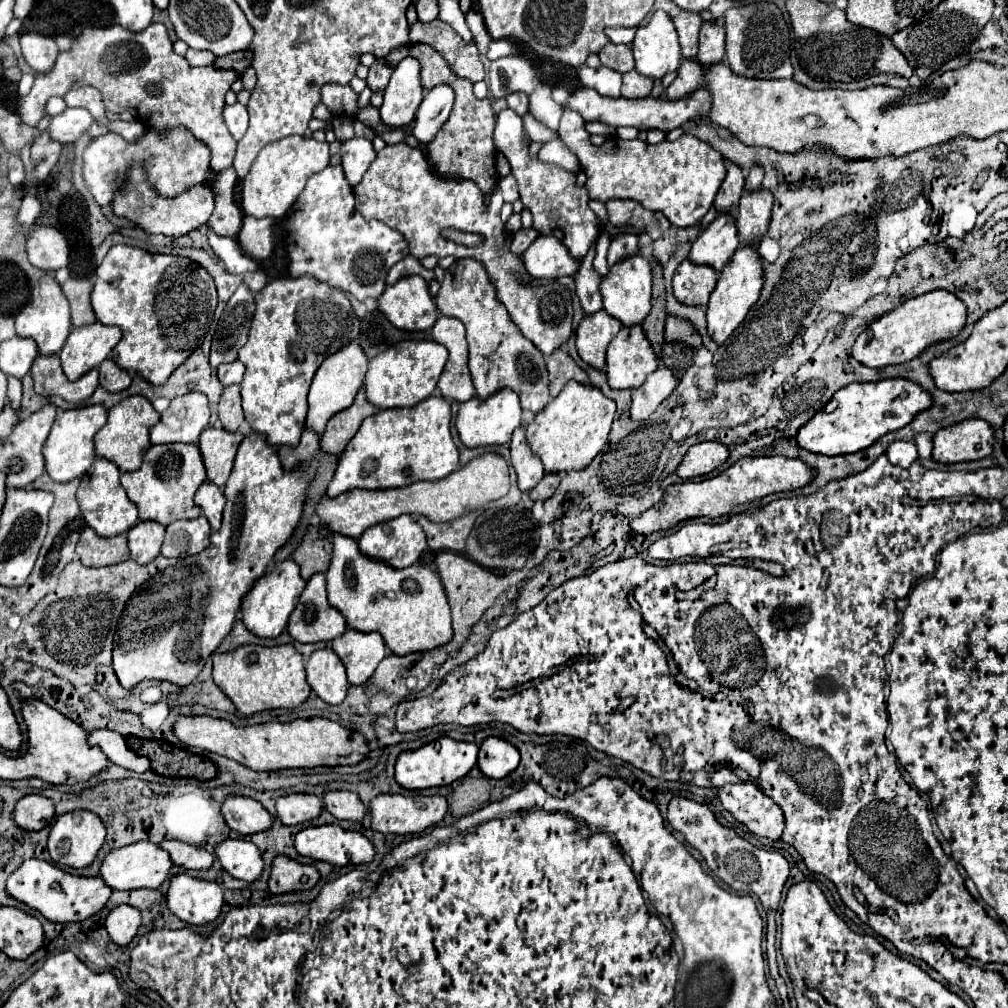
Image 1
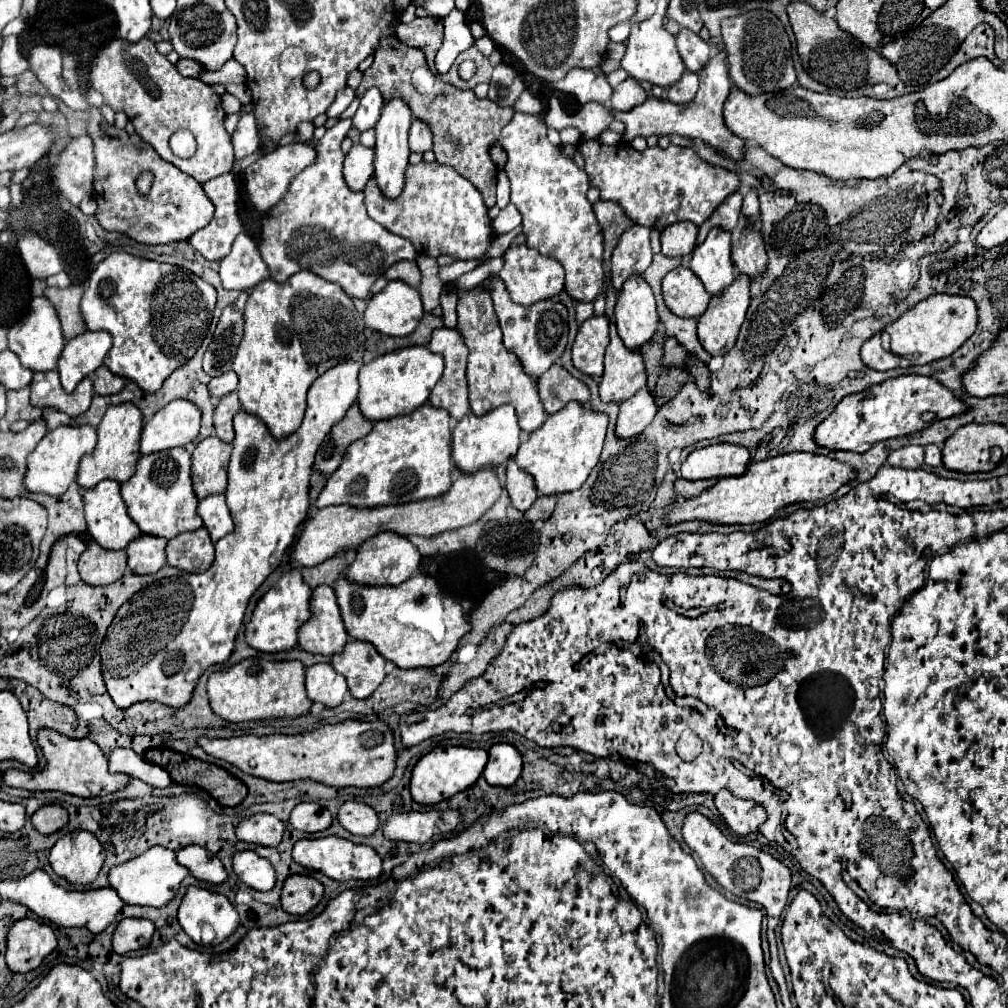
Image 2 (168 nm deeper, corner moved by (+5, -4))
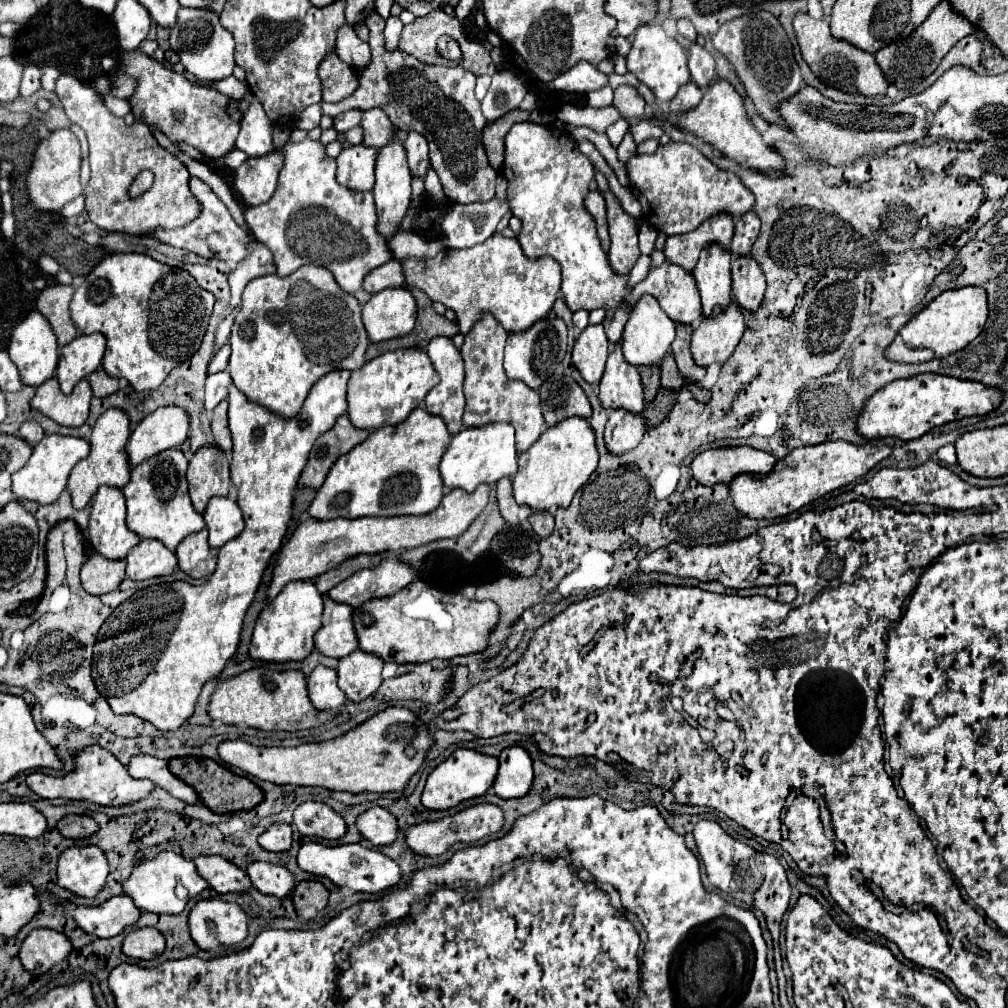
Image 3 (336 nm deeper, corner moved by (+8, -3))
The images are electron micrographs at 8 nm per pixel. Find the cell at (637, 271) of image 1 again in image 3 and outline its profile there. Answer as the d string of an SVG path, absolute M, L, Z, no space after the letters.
M642 296L638 306L630 310L630 318L624 328L624 338L622 338L622 350L624 358L632 366L658 366L662 358L672 350L672 342L676 338L676 322L668 318L668 314L658 306L656 298L652 296Z

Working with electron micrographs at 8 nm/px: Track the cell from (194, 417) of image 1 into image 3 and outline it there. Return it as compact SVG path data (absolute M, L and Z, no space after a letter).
M158 408L156 412L148 414L130 434L126 444L130 466L138 466L168 448L178 448L188 438L188 432L190 418L182 408Z

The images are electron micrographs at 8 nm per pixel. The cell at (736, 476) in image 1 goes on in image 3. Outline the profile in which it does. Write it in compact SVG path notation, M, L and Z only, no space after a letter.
M834 440L834 442L822 442L816 446L802 446L792 450L786 460L778 460L776 468L768 472L768 476L736 476L736 480L730 482L732 500L740 512L752 518L782 518L788 516L802 506L810 504L812 500L846 486L854 482L856 478L864 476L870 468L874 468L880 460L888 458L892 454L892 448L886 444L848 444L846 440Z

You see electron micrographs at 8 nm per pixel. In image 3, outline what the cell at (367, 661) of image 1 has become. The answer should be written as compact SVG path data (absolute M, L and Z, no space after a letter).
M356 650L346 658L340 658L338 664L338 686L346 694L350 702L362 702L372 696L380 684L384 660L378 656L366 654L364 650Z

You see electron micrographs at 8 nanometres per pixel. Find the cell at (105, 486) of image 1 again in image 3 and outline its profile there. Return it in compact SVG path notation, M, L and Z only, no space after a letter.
M100 488L92 502L90 542L108 560L124 560L140 542L140 536L126 528L126 504L122 490Z

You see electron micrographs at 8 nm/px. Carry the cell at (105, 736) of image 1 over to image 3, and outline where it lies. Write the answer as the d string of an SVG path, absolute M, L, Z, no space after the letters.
M138 754L132 758L132 762L126 766L128 772L134 778L148 778L154 784L158 784L160 788L168 790L174 798L180 798L188 804L202 804L198 792L194 788L190 788L188 784L184 784L178 776L174 776L168 768L168 760L158 760L154 756L146 756L146 754Z

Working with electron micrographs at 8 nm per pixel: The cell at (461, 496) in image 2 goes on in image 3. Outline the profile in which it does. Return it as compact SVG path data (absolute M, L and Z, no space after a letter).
M480 484L472 496L468 492L450 490L440 506L424 516L400 516L400 518L388 518L388 520L372 520L372 518L360 518L360 520L304 520L300 526L294 530L290 540L282 546L276 566L272 572L272 582L268 588L268 600L276 598L280 590L292 582L292 580L314 580L320 574L336 568L344 560L358 556L358 554L394 554L400 556L404 550L418 548L422 544L442 540L442 538L456 538L460 536L472 522L474 518L486 508L488 504L488 486Z

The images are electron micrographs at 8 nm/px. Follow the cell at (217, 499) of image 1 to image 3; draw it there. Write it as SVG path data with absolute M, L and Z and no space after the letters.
M228 496L208 502L208 508L204 512L204 522L206 522L206 528L210 530L208 542L214 548L224 546L244 530L242 510L238 502Z

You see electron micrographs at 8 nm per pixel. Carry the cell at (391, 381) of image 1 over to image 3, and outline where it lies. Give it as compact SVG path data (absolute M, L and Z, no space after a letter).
M418 348L386 352L362 368L352 372L348 380L348 418L356 428L376 430L386 424L398 426L408 414L424 402L424 396L438 384L436 370L428 360L428 354Z

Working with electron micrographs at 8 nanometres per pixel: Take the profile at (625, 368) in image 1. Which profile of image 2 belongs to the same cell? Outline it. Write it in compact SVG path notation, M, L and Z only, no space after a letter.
M611 280L607 286L605 314L610 321L610 342L605 351L605 371L603 371L603 379L599 383L599 395L603 401L625 401L629 397L633 397L639 389L643 389L647 385L647 373L643 357L639 353L639 349L627 349L623 345L623 341L619 341L617 329L615 329L614 307L616 301L616 289L613 287Z

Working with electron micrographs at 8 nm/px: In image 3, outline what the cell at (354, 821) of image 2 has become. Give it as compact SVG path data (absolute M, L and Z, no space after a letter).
M372 806L358 816L358 828L374 846L390 846L398 838L396 816L382 806Z

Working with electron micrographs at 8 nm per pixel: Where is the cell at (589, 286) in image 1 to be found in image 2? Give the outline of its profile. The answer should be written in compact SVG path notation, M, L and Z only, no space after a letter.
M577 301L577 321L583 323L587 321L589 317L593 317L593 303L587 303L587 301Z

